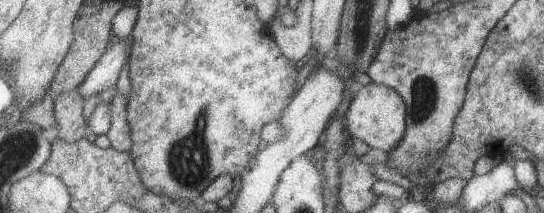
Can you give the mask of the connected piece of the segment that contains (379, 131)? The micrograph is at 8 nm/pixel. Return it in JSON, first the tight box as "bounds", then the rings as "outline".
{"bounds":[344,81,407,153],"outline":[[[370,81],[358,87],[349,106],[344,122],[353,139],[362,139],[371,148],[379,148],[389,153],[405,137],[407,129],[407,104],[402,95],[391,86]]]}

